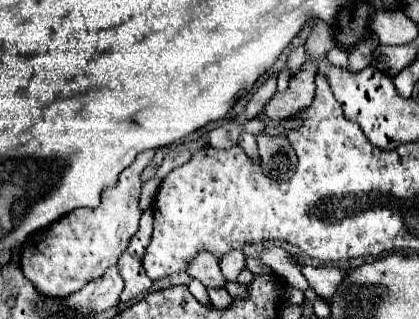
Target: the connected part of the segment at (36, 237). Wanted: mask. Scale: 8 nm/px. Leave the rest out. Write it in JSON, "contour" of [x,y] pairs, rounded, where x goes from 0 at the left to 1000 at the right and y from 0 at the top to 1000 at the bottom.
{"contour":[[[351,470],[303,520],[274,583],[241,602],[241,639],[232,652],[184,652],[146,690],[126,696],[117,715],[103,715],[69,740],[50,784],[50,846],[79,897],[107,928],[169,928],[193,909],[203,890],[246,865],[260,834],[279,828],[289,790],[303,784],[308,752],[332,715],[337,652],[337,539],[370,489],[370,470]]]}

